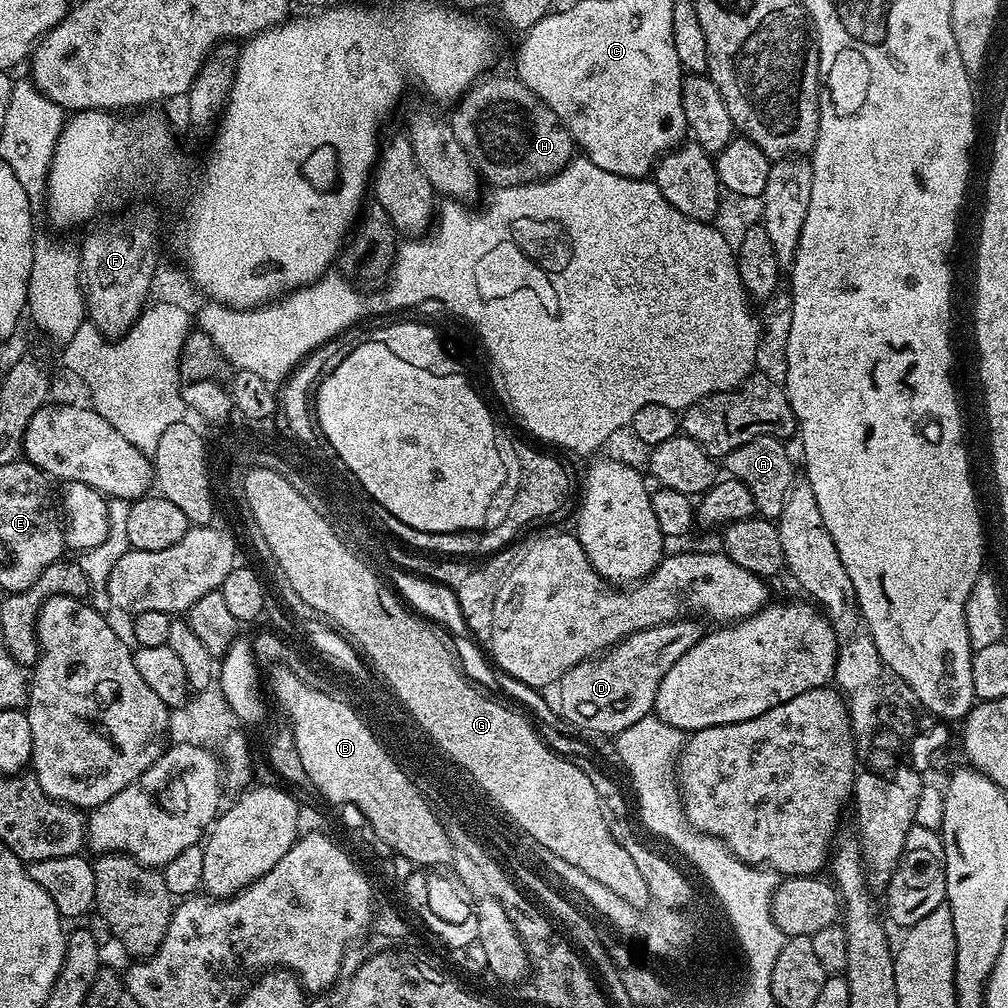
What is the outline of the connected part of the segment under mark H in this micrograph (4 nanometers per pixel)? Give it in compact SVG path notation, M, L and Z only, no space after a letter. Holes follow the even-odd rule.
M485 75L476 81L450 115L450 123L462 150L485 181L496 188L535 184L547 180L574 159L572 135L561 126L559 118L515 75ZM496 132L508 139L508 152L500 152Z

